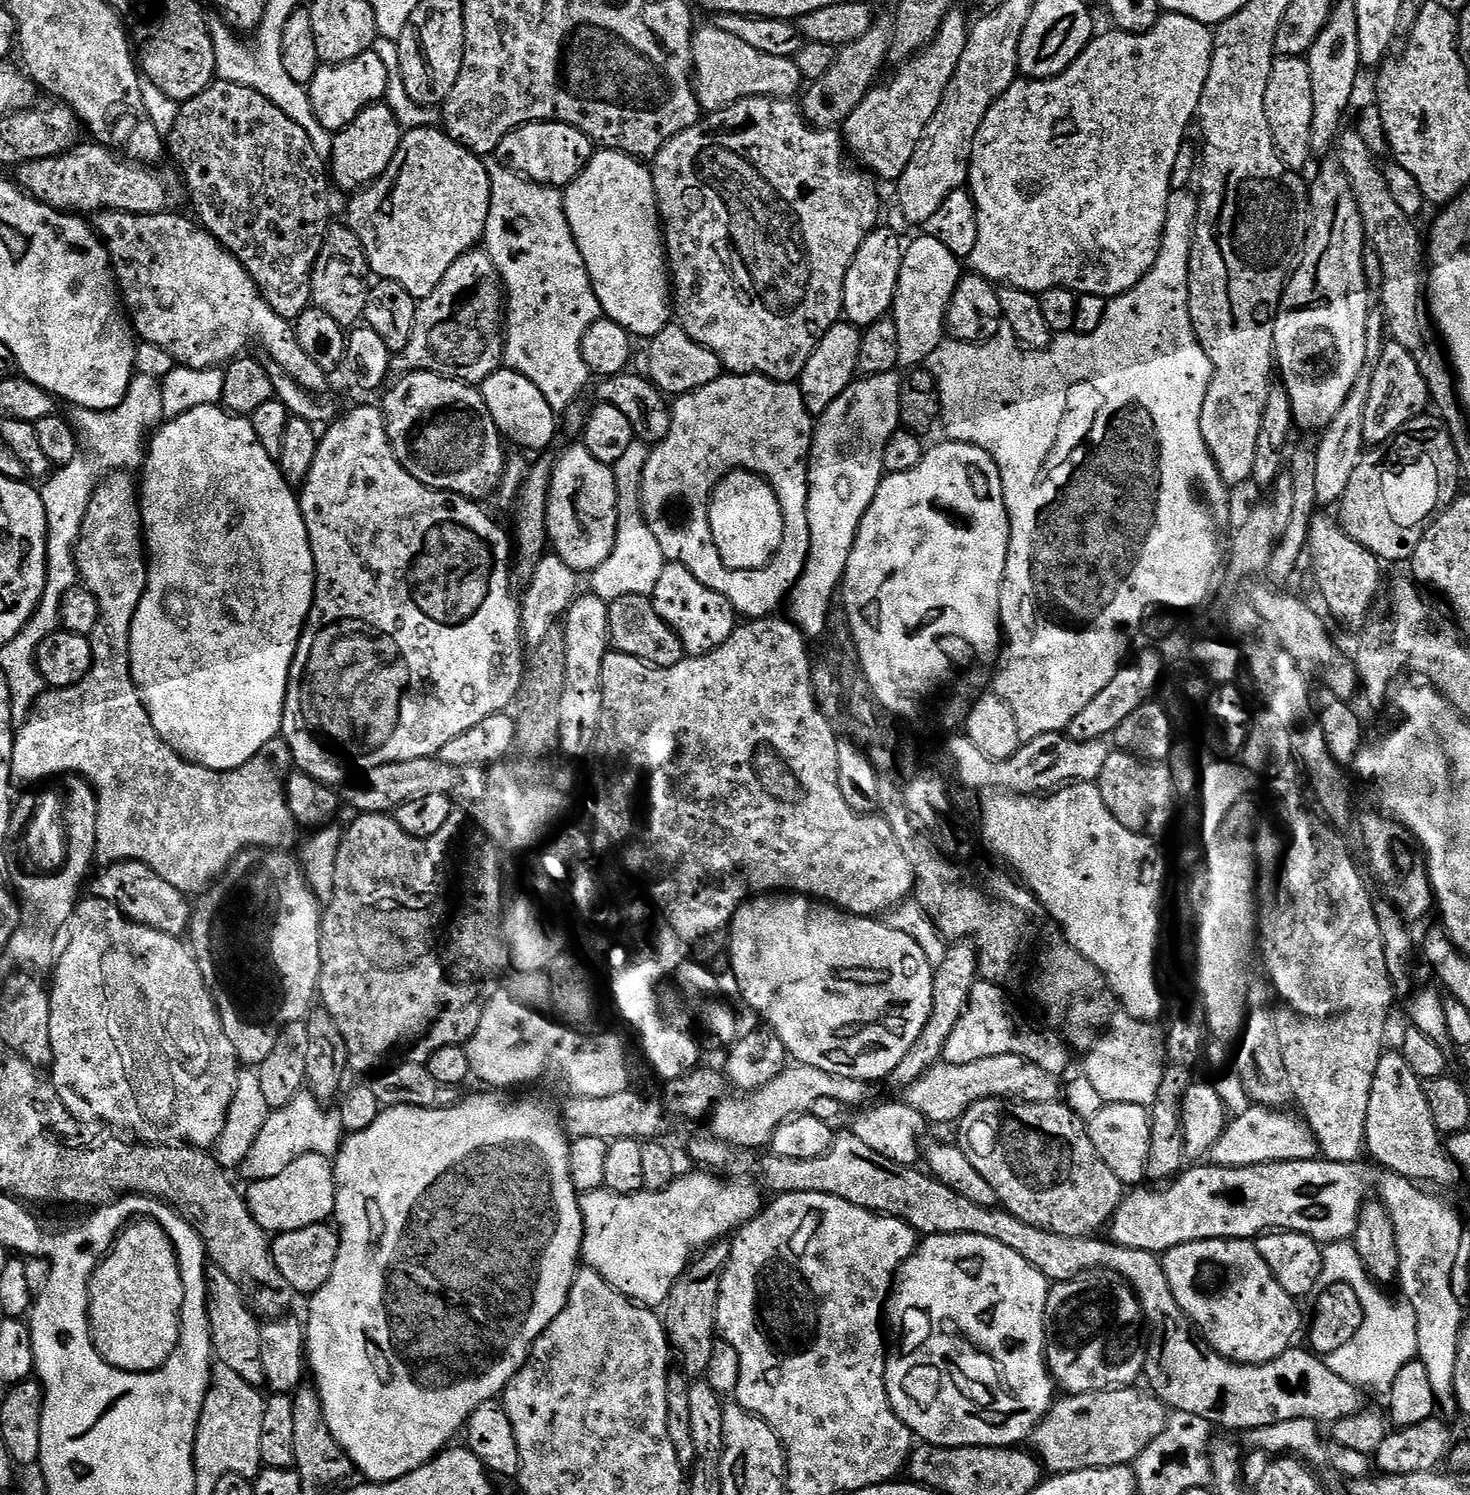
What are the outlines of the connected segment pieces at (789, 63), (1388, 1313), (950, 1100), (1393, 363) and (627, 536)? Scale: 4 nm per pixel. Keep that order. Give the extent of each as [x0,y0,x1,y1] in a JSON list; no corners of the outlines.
[[692,24,804,113],[1318,1241,1417,1396],[902,1054,1062,1126],[1362,342,1429,446],[588,441,666,600]]

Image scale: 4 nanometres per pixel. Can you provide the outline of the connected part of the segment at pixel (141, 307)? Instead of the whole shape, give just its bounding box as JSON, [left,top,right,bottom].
[94,212,329,393]

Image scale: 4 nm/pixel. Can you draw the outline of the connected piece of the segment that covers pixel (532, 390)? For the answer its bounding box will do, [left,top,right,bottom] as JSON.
[480,370,557,450]

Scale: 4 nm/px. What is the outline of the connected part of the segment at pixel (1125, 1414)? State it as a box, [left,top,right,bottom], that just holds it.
[1031,1386,1170,1476]

